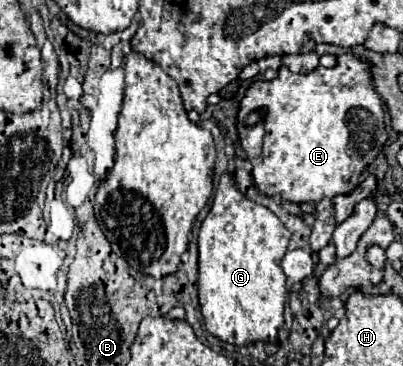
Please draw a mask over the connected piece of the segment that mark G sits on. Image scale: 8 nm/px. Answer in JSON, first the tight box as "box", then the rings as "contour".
{"box":[199,172,291,346],"contour":[[[229,172],[221,174],[211,212],[199,230],[199,304],[205,320],[205,328],[219,340],[235,346],[245,346],[251,342],[273,342],[279,328],[283,326],[283,310],[288,297],[285,274],[281,270],[281,260],[285,256],[291,232],[285,224],[265,206],[251,202],[233,182]]]}

